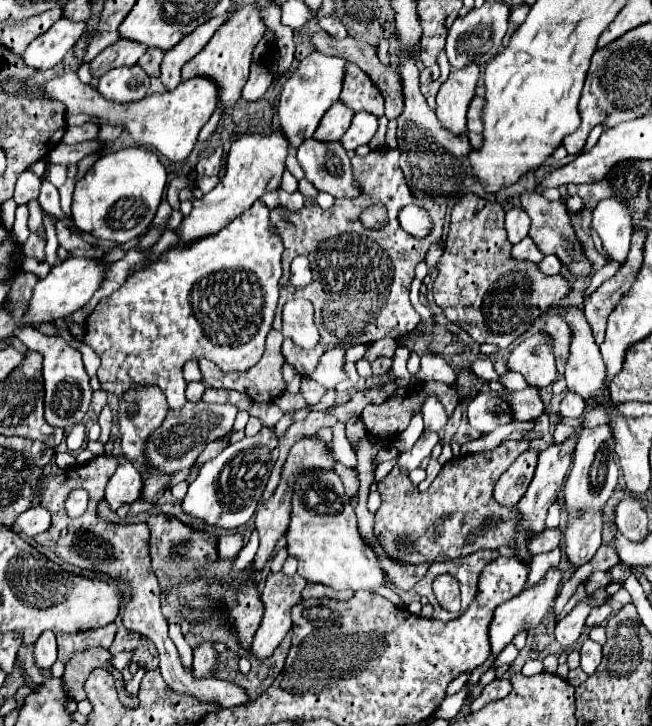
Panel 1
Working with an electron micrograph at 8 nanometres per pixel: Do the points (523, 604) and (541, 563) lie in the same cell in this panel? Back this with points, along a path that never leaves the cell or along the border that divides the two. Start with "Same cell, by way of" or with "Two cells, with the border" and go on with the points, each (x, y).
Two cells, with the border (526, 589), (531, 588), (534, 583), (542, 580), (547, 570), (557, 566)

